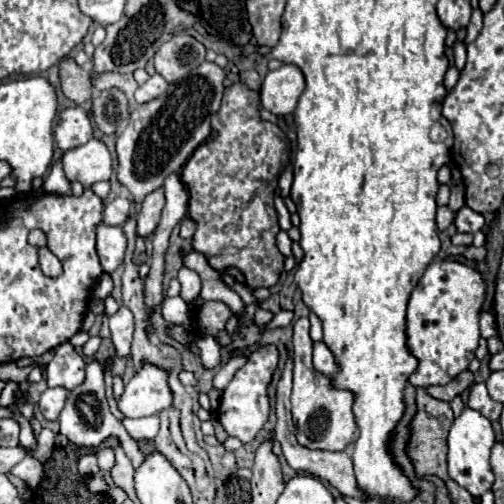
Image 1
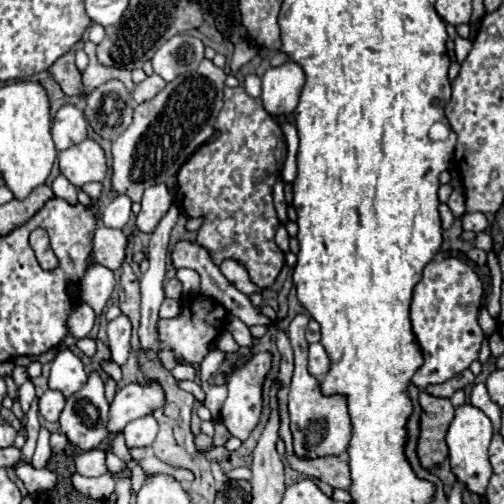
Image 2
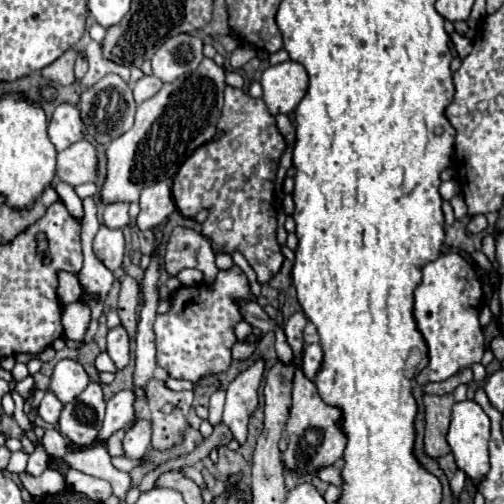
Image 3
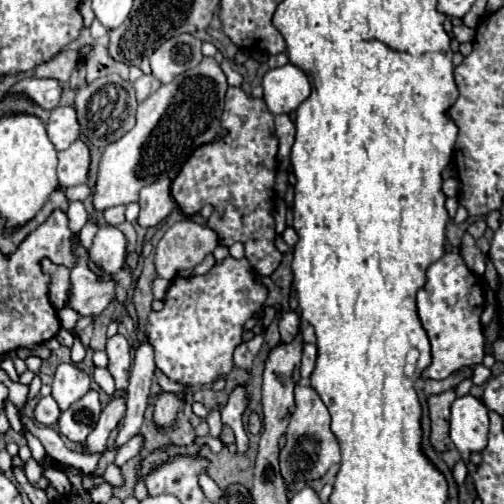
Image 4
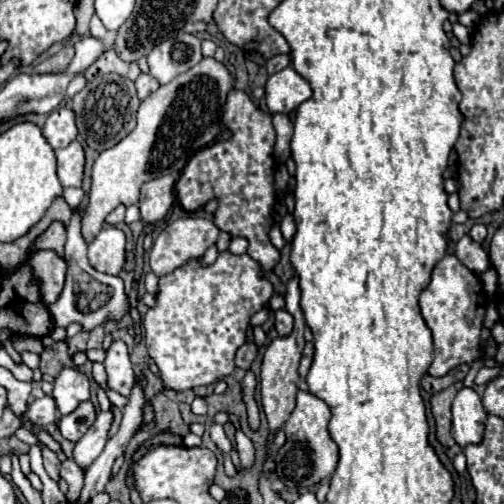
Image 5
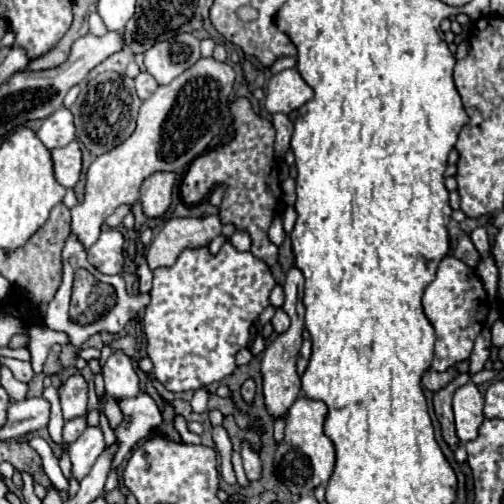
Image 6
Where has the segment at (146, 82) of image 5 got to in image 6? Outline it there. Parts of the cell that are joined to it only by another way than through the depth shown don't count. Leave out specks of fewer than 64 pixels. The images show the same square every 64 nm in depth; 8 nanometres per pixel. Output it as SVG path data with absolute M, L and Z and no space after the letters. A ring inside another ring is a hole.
M140 72L134 80L136 80L136 92L138 92L140 100L146 100L146 98L152 96L152 92L158 88L156 80L154 80L148 72Z

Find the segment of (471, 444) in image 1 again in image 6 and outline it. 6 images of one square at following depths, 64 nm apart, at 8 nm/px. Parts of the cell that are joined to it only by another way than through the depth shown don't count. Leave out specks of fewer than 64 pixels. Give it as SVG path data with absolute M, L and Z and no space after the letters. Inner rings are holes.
M468 382L454 392L454 416L460 442L468 442L478 436L478 428L484 422L482 408L484 398L474 382Z

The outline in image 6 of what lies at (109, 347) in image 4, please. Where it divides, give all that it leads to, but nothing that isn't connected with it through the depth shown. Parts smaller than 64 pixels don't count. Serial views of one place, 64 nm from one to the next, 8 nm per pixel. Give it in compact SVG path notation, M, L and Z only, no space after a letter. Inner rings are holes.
M122 350L112 352L112 356L102 366L102 376L106 394L110 394L116 400L134 398L140 394L138 374L132 366L132 360Z

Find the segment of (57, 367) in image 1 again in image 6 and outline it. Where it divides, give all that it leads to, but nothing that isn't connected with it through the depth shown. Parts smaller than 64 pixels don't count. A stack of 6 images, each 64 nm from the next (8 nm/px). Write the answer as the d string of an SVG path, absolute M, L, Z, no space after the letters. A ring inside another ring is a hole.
M70 376L64 380L64 384L58 388L64 420L74 420L78 416L84 416L86 404L88 404L88 384L82 376Z

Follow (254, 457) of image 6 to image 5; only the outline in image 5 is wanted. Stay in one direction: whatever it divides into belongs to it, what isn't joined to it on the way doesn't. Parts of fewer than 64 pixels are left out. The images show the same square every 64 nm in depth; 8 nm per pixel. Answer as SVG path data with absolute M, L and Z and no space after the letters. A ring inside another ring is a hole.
M238 430L238 434L236 434L236 450L238 450L238 454L240 454L242 466L244 466L246 470L250 470L252 464L254 464L254 446L252 446L250 438L248 438L244 432L240 432L240 430Z

